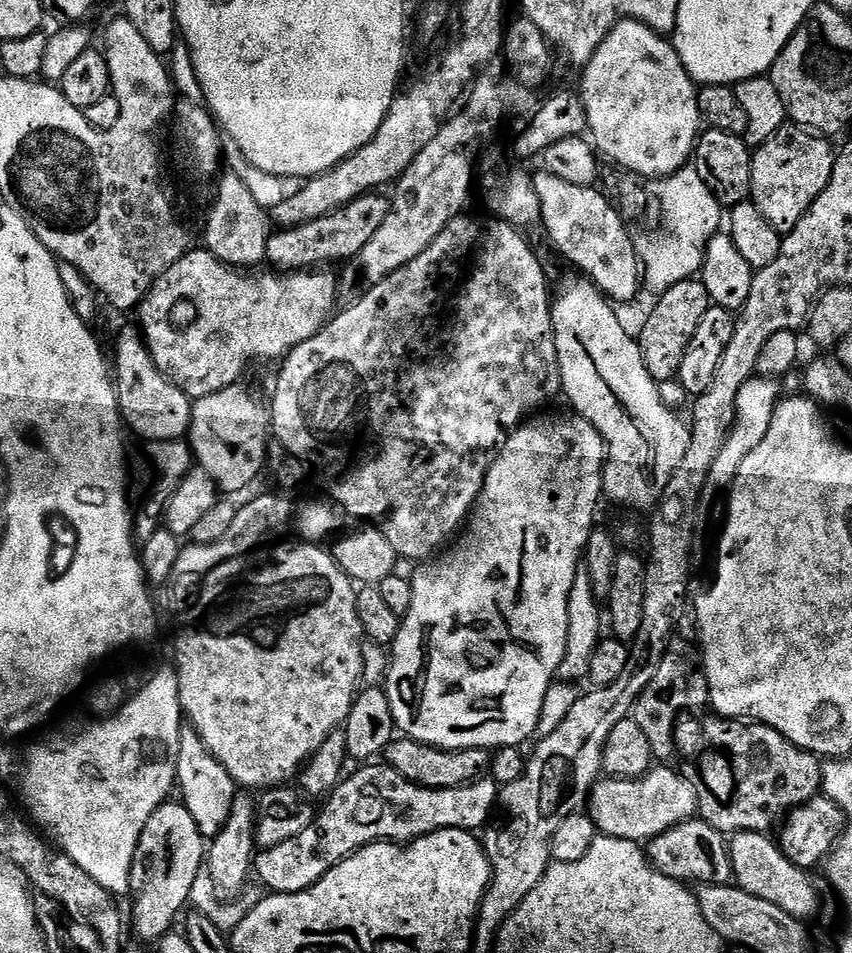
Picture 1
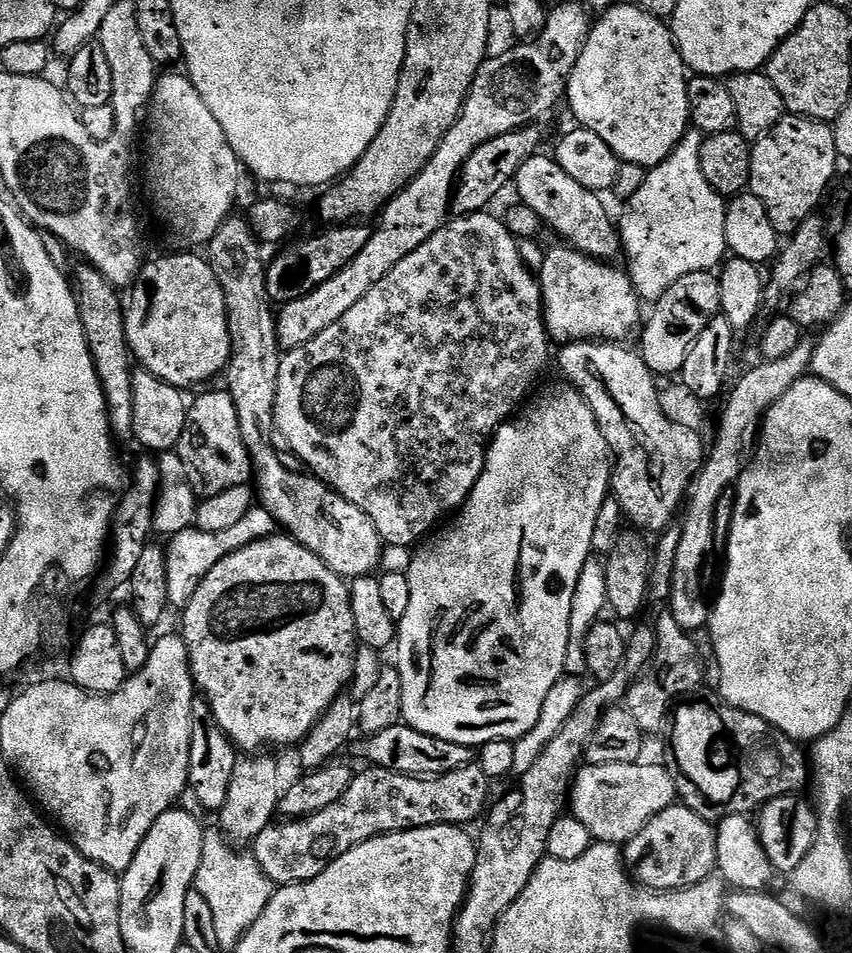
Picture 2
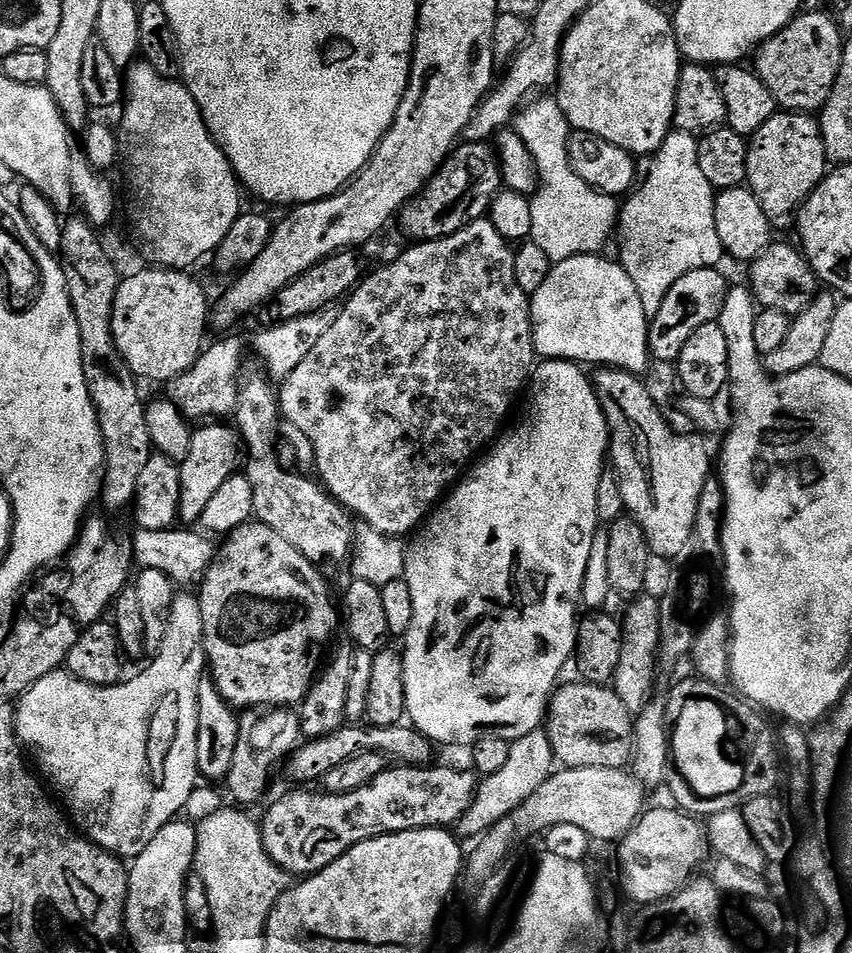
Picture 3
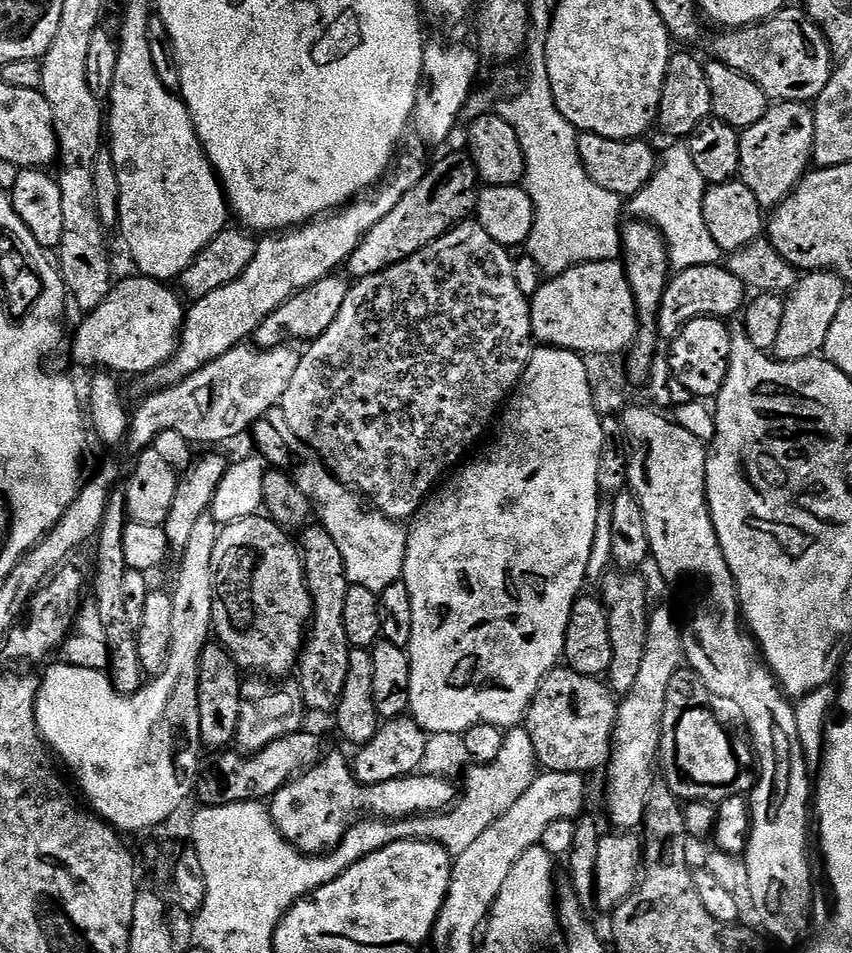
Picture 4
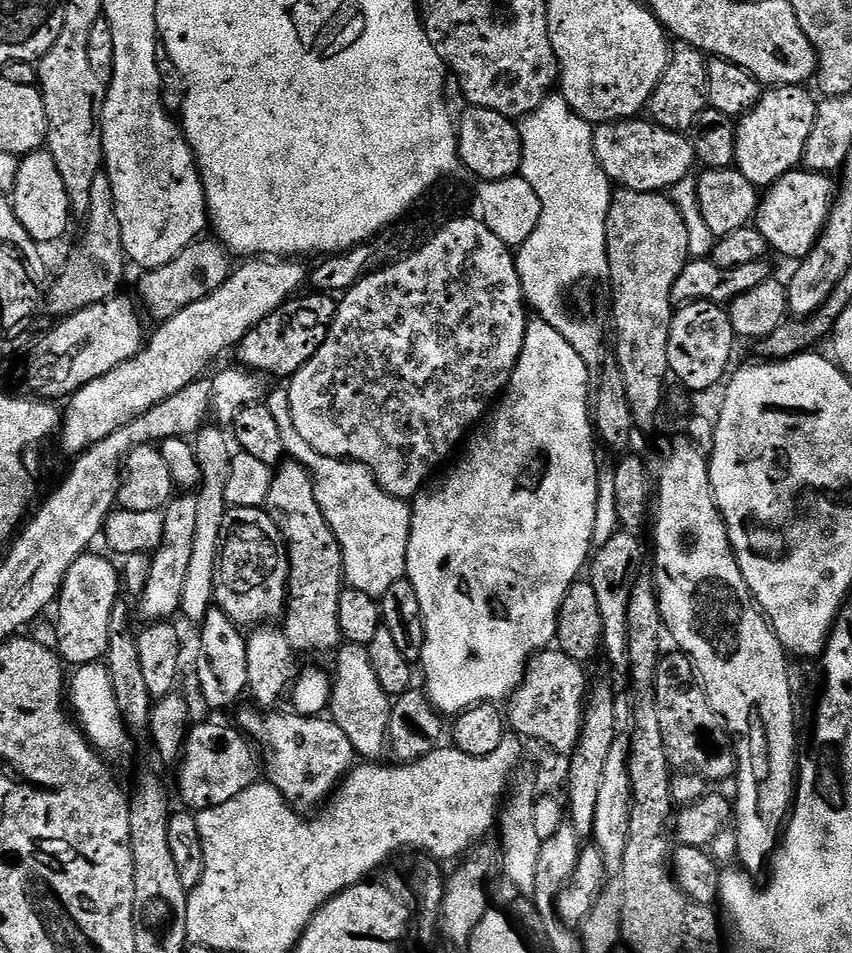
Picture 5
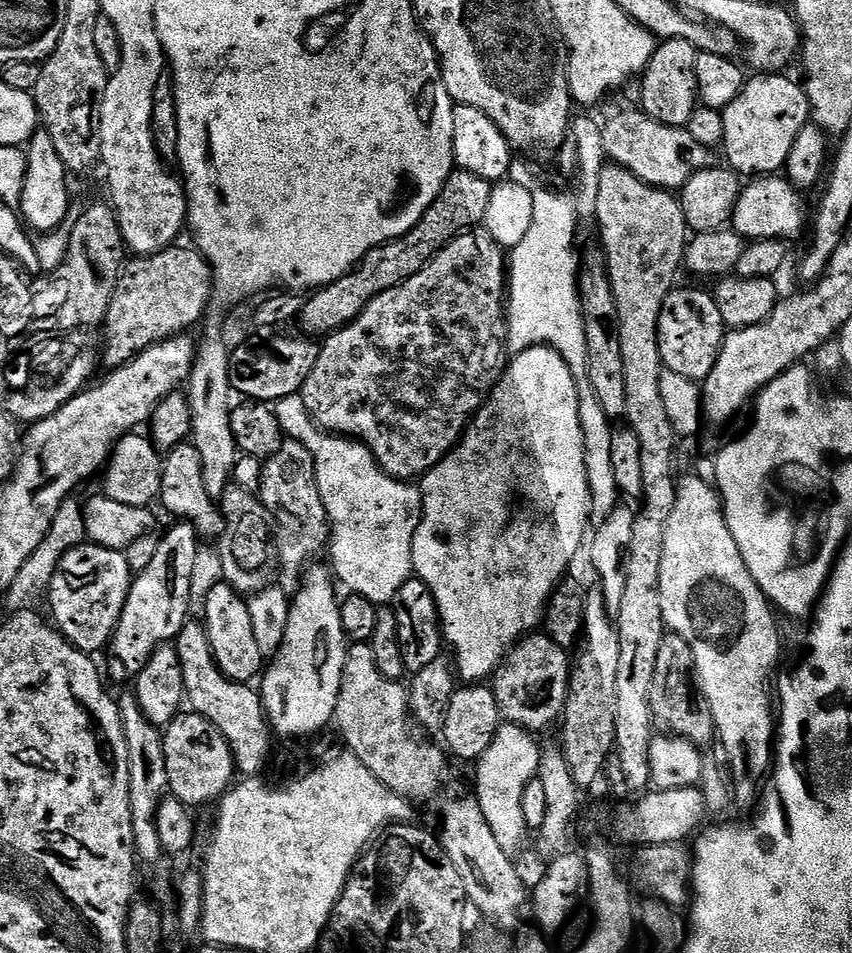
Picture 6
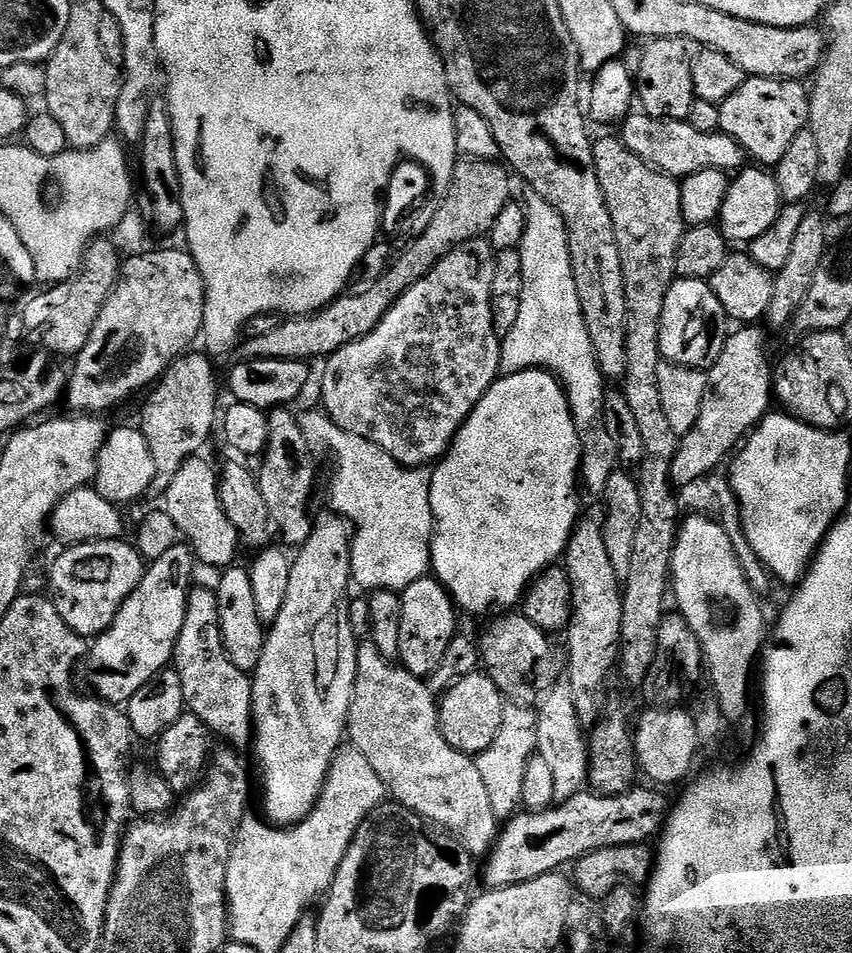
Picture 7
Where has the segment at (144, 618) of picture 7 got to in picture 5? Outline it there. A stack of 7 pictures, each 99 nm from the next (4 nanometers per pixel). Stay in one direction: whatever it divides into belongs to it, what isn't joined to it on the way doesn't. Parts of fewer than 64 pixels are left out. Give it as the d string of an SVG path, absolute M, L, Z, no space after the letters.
M180 494L173 499L164 514L164 537L160 547L152 556L152 569L145 590L138 597L140 612L148 622L168 622L172 615L180 612L182 589L186 587L186 574L189 572L190 558L194 551L194 534L197 525L197 507L195 495Z

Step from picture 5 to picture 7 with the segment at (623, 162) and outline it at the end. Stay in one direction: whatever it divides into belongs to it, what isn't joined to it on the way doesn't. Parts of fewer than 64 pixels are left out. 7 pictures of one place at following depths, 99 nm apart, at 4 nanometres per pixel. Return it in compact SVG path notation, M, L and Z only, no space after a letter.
M632 114L624 120L622 129L624 145L665 176L683 178L698 174L698 170L718 170L732 174L743 169L746 164L744 148L738 146L734 138L721 131L702 134L702 130L694 130L687 120L656 120L652 116Z

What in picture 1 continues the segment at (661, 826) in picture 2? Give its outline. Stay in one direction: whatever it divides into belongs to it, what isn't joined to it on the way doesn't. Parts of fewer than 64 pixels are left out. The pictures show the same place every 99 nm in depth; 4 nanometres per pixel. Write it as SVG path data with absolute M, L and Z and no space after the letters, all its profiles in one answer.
M693 818L687 820L685 824L679 824L670 830L666 830L662 834L658 834L654 839L647 841L646 855L652 861L652 866L656 871L666 874L672 880L681 882L697 880L697 885L700 886L705 884L726 884L733 879L729 847L730 844L726 839L725 833L714 830L714 826L710 826L705 820Z

